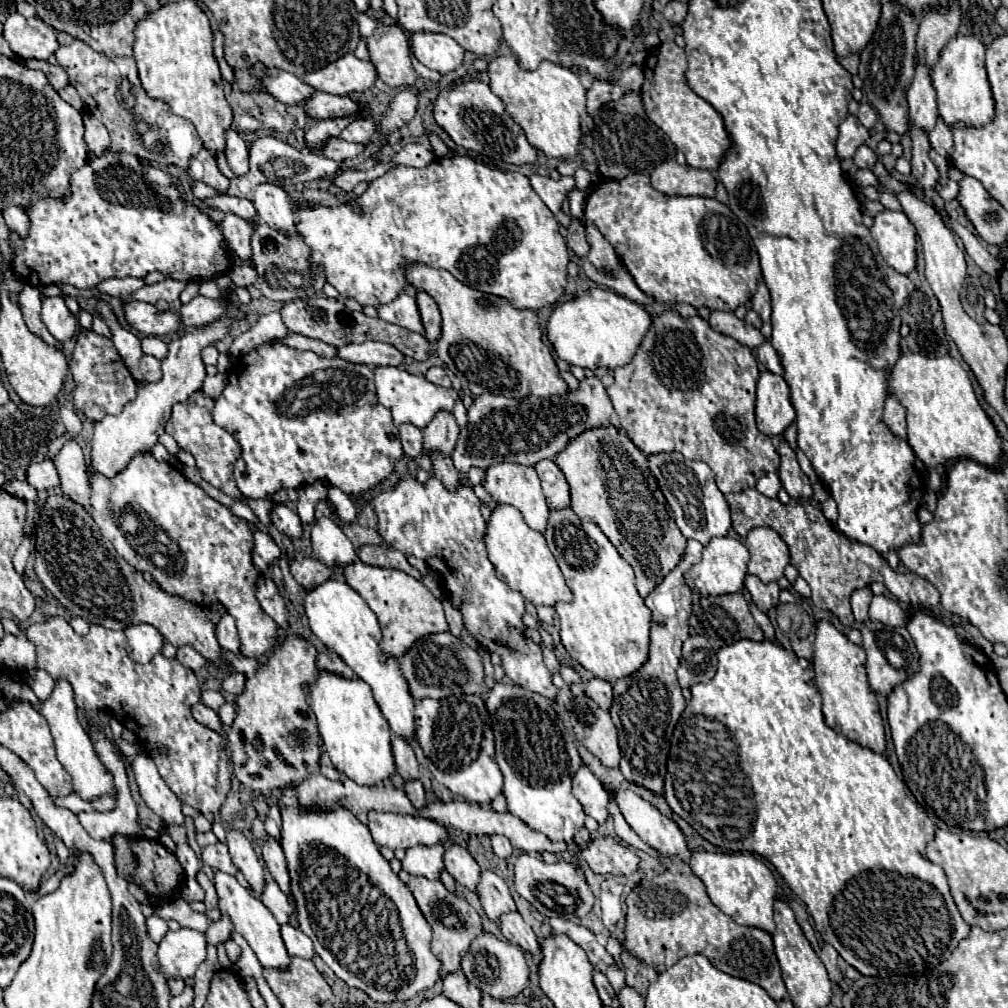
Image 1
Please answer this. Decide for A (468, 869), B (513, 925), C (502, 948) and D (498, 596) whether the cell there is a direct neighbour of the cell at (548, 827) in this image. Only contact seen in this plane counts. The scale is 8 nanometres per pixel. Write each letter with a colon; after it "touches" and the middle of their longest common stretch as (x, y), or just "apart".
A: apart
B: apart
C: apart
D: touches (536, 693)

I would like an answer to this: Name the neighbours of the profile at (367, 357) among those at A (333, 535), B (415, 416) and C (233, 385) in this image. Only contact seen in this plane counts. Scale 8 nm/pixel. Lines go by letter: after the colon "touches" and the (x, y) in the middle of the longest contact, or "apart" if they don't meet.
A: apart
B: touches (385, 366)
C: touches (354, 363)

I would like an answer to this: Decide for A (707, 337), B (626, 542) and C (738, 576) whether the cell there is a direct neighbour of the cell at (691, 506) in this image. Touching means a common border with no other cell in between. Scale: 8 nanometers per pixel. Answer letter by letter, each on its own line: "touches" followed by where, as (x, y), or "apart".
A: touches (694, 459)
B: touches (665, 499)
C: touches (714, 537)

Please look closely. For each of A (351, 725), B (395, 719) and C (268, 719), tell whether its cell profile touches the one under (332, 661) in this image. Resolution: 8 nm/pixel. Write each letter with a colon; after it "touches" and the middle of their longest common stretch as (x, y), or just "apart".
A: touches (336, 674)
B: touches (342, 659)
C: touches (316, 659)

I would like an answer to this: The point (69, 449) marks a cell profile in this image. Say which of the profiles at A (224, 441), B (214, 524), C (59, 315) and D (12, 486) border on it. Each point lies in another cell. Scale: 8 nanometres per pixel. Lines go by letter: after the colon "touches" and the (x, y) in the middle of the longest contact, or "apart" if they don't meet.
A: apart
B: touches (89, 487)
C: apart
D: apart

